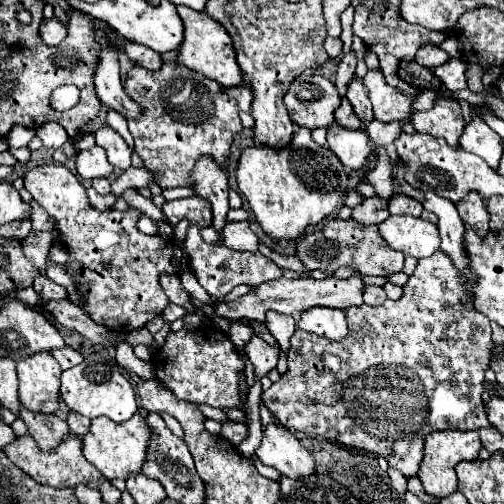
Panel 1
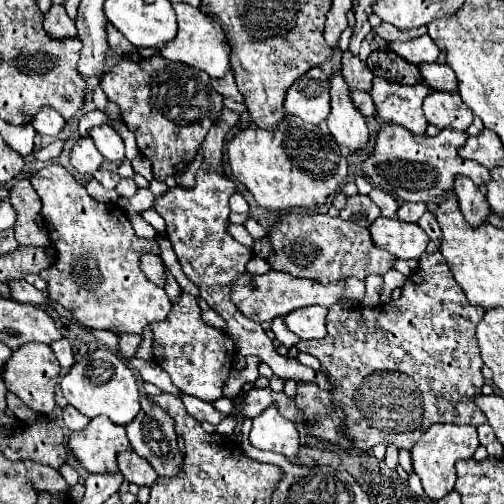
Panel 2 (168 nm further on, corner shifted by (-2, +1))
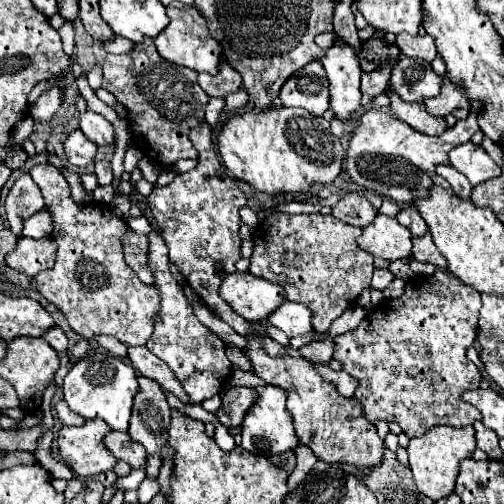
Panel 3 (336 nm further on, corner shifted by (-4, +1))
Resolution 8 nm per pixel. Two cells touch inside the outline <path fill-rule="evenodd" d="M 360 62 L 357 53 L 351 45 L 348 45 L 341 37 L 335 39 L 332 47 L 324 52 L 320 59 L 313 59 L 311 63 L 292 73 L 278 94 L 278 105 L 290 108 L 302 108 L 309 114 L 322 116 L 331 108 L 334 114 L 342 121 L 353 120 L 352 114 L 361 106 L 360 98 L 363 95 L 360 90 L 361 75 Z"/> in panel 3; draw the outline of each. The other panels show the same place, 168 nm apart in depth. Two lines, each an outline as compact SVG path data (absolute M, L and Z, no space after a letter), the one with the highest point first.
M341 37L324 52L319 61L324 66L329 81L329 105L342 121L353 120L352 114L361 106L360 62L357 53Z
M319 59L292 73L278 94L278 105L302 108L309 114L322 116L329 105L329 81Z

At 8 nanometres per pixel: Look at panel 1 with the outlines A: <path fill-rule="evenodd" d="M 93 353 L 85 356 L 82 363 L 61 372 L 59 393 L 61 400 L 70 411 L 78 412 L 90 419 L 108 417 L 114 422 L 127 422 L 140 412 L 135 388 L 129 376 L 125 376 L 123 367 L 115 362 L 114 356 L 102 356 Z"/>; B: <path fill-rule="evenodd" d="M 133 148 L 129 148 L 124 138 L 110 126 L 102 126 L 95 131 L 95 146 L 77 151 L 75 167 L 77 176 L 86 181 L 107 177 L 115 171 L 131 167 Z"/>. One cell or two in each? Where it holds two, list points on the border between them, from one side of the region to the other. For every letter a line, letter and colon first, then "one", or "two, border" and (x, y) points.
A: one
B: two, border (95, 145), (99, 145), (104, 150), (107, 160), (114, 169)

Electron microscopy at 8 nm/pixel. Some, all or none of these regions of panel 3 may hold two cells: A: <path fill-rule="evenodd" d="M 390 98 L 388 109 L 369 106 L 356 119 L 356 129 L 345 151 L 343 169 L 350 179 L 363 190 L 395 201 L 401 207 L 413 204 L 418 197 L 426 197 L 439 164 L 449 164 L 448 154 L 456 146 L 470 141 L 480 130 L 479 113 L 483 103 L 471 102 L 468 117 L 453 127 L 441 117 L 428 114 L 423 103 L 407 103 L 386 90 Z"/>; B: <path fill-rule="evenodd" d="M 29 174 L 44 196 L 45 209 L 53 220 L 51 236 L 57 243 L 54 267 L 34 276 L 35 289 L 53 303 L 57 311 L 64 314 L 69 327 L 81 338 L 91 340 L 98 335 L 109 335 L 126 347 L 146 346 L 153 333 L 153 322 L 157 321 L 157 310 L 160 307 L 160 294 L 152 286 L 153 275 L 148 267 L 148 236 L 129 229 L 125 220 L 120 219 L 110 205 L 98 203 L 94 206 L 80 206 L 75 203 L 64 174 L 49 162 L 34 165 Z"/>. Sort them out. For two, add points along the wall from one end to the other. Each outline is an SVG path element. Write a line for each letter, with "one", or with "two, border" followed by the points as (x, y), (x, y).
A: two, border (387, 109), (396, 117), (425, 134), (437, 135), (449, 127)
B: two, border (128, 229), (121, 235), (120, 240), (123, 260), (143, 282), (151, 284)

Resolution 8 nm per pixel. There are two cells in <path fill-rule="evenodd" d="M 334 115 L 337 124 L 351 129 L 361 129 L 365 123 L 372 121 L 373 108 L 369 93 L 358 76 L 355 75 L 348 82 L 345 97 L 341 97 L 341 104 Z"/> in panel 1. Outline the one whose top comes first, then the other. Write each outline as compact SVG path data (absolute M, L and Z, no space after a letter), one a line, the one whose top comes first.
M354 76L346 86L345 98L356 111L356 115L361 118L361 121L368 123L373 119L373 108L369 100L369 93L364 83L358 76Z
M341 97L341 104L334 111L335 121L340 124L341 127L351 128L351 129L361 129L364 127L364 122L361 118L356 115L356 111L350 104L349 100L345 97Z

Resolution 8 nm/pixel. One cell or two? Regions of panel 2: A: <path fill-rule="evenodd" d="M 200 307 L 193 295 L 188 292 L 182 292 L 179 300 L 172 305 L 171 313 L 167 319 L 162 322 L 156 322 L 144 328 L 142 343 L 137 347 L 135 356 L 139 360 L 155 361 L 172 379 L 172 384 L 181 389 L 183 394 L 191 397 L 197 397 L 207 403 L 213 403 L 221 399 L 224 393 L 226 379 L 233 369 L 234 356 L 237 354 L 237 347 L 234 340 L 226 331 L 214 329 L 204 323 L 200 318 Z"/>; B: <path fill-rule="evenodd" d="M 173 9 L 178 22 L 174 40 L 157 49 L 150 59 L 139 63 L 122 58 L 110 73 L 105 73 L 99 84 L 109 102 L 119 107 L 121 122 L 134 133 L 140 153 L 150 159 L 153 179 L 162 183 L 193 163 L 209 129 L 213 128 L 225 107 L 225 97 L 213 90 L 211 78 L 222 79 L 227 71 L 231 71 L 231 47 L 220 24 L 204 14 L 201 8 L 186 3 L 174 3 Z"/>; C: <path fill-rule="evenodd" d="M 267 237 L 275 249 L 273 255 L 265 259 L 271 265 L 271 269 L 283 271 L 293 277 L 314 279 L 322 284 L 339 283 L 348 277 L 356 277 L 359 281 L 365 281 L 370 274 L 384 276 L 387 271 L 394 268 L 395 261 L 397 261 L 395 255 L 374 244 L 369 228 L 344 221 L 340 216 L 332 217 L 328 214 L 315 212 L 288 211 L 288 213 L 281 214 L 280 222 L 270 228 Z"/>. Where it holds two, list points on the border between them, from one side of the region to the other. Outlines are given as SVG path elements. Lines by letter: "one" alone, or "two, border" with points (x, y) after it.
A: two, border (150, 326), (152, 343), (153, 359)
B: two, border (159, 49), (158, 51), (166, 59), (184, 62), (194, 68), (204, 70), (211, 77)
C: one

